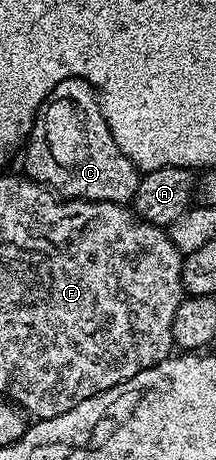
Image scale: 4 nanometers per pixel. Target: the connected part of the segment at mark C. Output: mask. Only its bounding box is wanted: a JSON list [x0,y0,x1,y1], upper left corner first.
[23,77,141,205]

